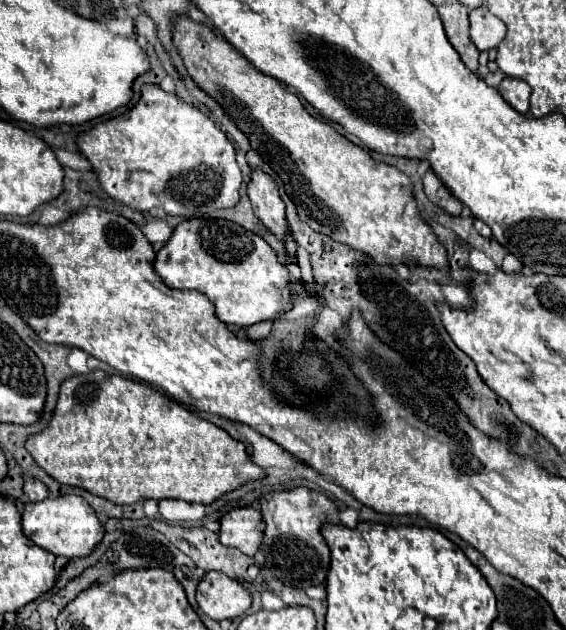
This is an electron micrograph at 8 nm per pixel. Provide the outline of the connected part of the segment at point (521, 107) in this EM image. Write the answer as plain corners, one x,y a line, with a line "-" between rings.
505,76
503,82
499,84
499,94
501,94
517,112
527,114
527,110
529,110
529,96
531,96
531,88
529,88
527,82

